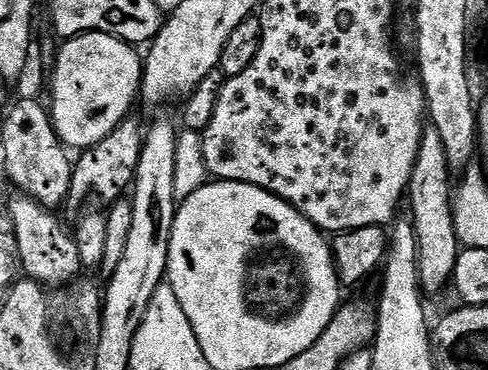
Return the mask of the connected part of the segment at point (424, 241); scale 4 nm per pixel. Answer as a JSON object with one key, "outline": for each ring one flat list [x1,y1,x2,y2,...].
{"outline":[[433,128,425,129,420,140,420,151,416,157,416,163,412,169,412,178,408,181,406,191,406,202,412,205,410,221,416,233,416,244,418,250,418,280,420,289,425,295,436,294,445,285,449,285,452,273,456,267,456,261,461,252,460,241,454,228,454,216,452,215,452,200,454,197,453,187,448,187,450,173,447,166,447,158,443,150,442,137]]}

